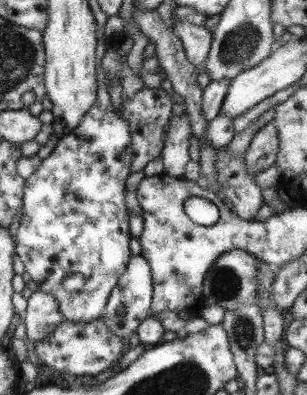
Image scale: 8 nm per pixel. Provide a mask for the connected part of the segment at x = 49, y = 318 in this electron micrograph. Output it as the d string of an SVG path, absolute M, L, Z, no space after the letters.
M33 291L28 299L23 318L25 340L35 345L53 333L53 328L62 324L63 316L59 313L58 303L50 294Z

